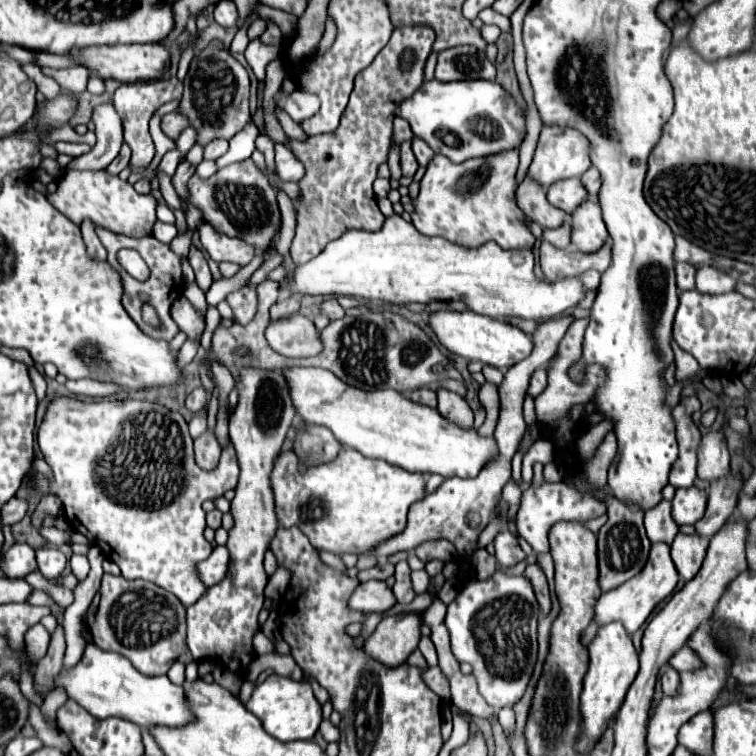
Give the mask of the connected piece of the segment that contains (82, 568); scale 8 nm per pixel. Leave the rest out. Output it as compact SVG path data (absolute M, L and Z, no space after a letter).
M72 555L70 557L70 567L72 567L72 573L82 581L86 579L88 571L90 571L90 563L88 563L88 557L86 555Z

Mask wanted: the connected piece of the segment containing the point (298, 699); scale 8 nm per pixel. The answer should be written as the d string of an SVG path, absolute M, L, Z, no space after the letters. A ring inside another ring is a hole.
M270 675L266 681L256 685L250 701L246 703L246 709L262 719L266 733L270 733L278 741L312 739L322 721L322 707L314 697L312 687L306 681L292 681L280 675Z

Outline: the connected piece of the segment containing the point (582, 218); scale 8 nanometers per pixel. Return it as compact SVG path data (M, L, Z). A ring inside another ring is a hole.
M592 199L576 209L572 215L572 245L580 253L598 251L608 239L608 231L600 213L600 205Z

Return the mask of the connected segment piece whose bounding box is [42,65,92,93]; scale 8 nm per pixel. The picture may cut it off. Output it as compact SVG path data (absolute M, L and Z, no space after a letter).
M78 65L78 67L70 67L70 69L50 69L50 67L42 67L42 71L50 77L54 77L58 81L60 87L64 89L74 89L74 93L82 93L86 91L86 83L92 77L90 69Z

